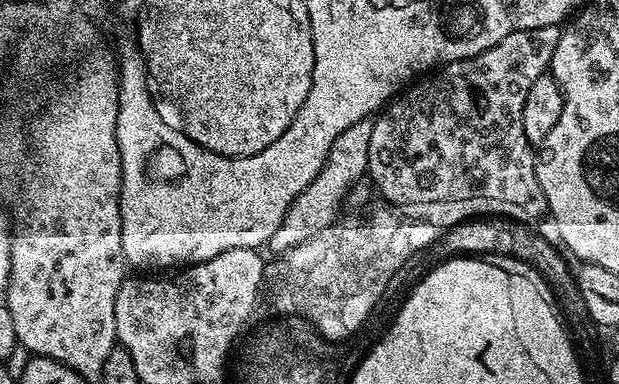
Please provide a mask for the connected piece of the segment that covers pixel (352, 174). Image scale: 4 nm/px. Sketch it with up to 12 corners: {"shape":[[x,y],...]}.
{"shape":[[373,123],[335,138],[269,239],[283,253],[333,223],[368,171]]}

